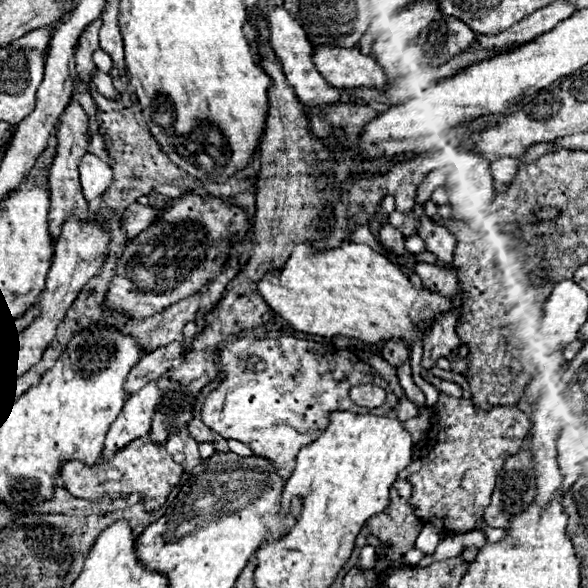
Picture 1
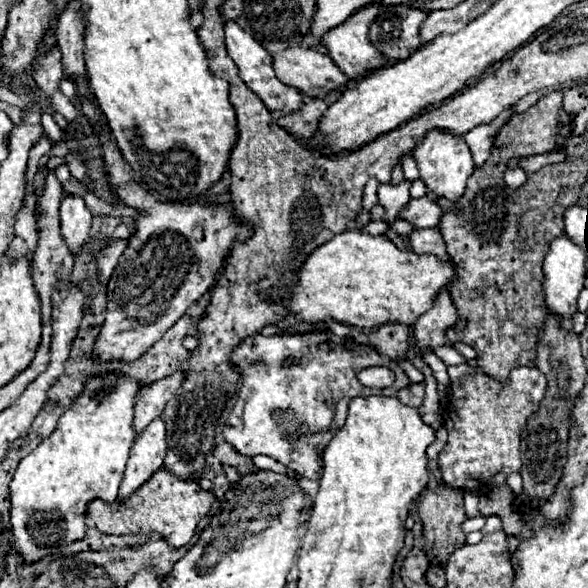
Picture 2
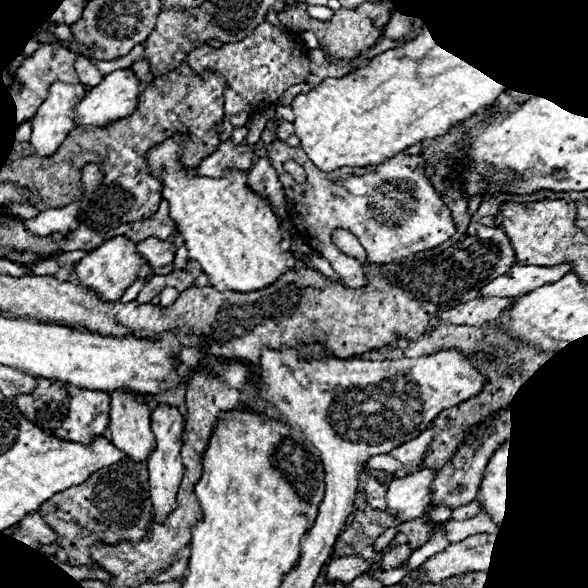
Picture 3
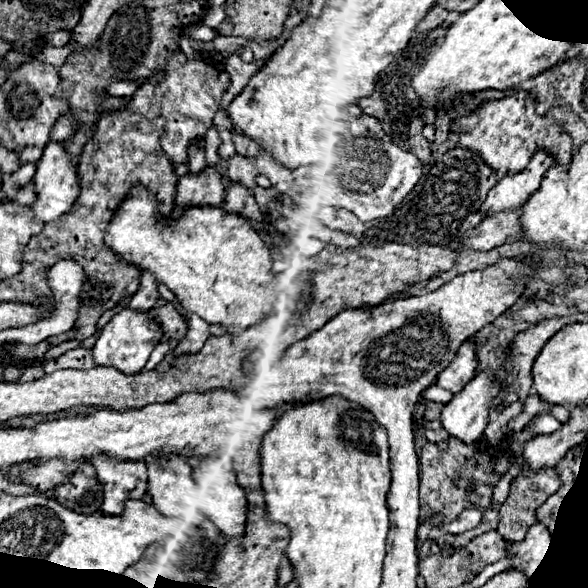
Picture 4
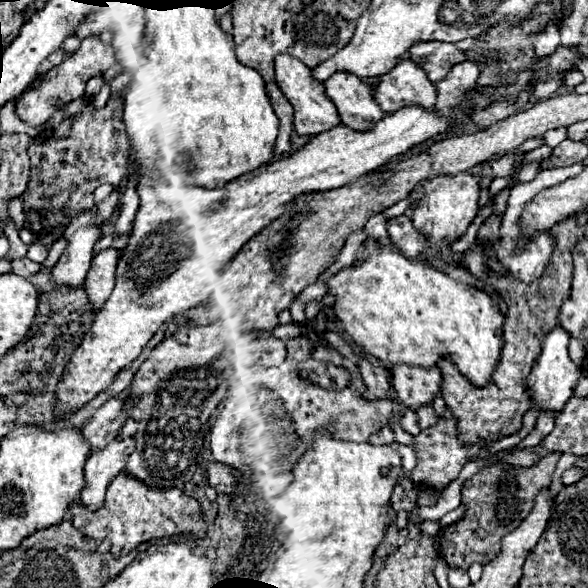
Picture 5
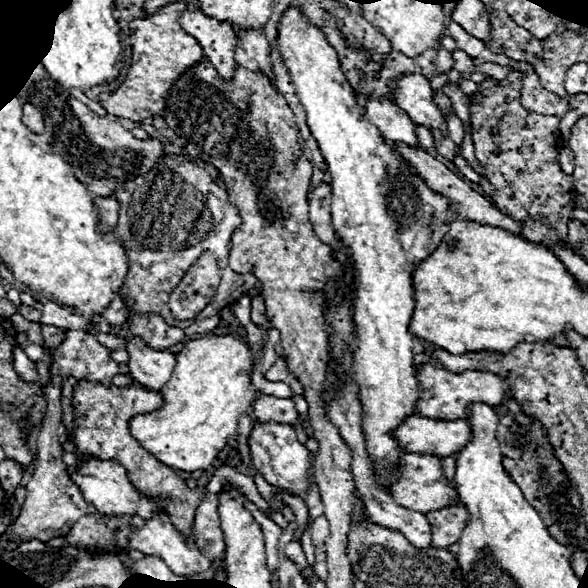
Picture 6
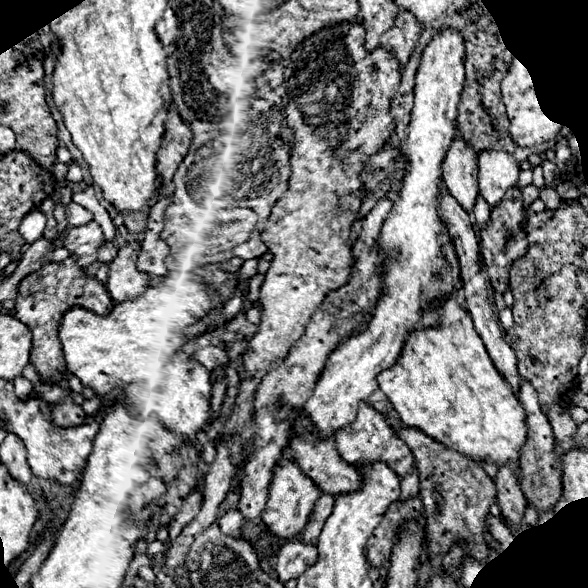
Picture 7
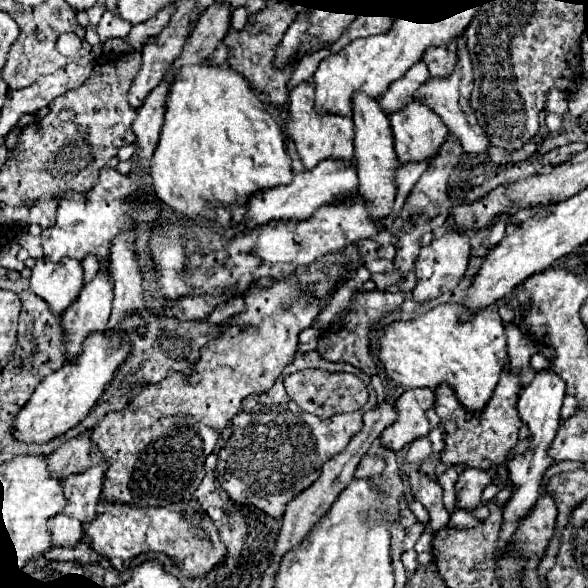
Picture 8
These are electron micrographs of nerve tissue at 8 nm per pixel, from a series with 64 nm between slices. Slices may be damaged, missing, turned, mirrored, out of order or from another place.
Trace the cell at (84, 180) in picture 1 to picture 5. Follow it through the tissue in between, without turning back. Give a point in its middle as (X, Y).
(75, 263)

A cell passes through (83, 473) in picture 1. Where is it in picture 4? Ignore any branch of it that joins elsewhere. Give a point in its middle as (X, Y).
(505, 132)

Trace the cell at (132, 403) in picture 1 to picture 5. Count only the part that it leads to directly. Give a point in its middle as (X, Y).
(101, 468)

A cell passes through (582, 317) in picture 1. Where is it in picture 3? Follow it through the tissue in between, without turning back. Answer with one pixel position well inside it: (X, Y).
(117, 94)

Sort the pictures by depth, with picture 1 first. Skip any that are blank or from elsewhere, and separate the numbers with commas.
1, 2, 3, 4, 5, 6, 7, 8

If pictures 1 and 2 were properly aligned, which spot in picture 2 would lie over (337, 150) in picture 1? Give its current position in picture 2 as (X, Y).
(308, 142)

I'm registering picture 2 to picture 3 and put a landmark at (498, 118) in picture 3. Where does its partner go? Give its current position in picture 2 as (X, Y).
(284, 561)

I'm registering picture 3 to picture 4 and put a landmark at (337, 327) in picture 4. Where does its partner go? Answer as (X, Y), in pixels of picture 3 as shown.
(314, 356)

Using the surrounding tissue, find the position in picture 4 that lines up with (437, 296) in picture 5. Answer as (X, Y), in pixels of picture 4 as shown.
(164, 256)

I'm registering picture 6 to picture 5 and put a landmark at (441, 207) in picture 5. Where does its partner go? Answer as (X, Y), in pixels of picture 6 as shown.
(290, 458)

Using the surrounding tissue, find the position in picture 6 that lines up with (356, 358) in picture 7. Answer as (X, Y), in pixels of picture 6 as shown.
(375, 331)

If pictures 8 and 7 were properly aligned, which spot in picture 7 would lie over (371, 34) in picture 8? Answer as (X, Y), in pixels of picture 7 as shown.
(367, 538)

